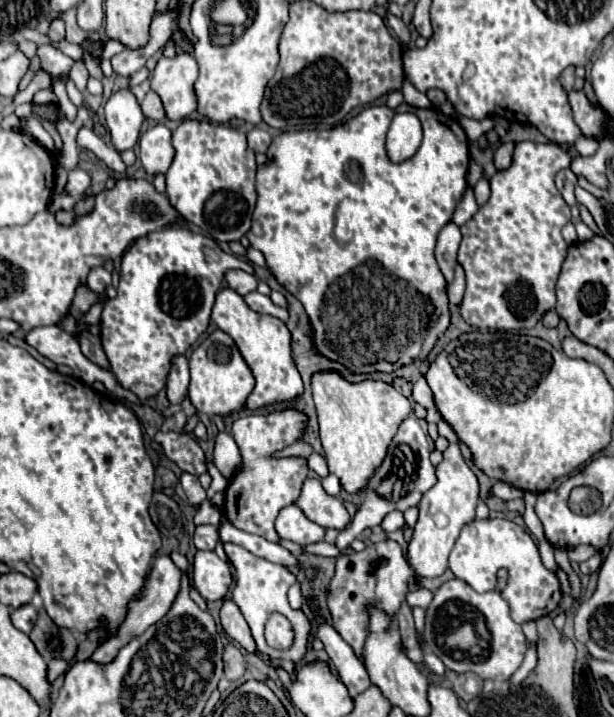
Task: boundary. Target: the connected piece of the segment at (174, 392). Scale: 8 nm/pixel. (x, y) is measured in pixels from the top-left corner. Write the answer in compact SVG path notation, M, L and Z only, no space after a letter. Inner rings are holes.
M175 355L167 379L167 397L171 403L181 403L189 385L189 361L185 355Z

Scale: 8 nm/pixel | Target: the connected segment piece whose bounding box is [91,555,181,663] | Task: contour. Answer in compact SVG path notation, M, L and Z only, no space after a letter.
M159 555L155 561L153 561L153 567L151 567L151 573L147 577L147 583L145 583L145 589L143 589L143 595L141 599L137 601L131 601L129 603L129 613L127 613L127 619L123 621L123 625L119 627L117 635L105 643L101 643L95 653L91 655L91 659L95 663L109 663L113 661L113 657L117 655L117 651L129 643L131 637L135 635L141 635L149 625L157 623L163 615L167 615L167 611L171 609L171 603L175 603L175 595L179 595L179 587L181 587L181 569L171 561L169 555Z

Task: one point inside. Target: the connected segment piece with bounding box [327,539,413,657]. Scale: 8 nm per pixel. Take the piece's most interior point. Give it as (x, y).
(378, 574)

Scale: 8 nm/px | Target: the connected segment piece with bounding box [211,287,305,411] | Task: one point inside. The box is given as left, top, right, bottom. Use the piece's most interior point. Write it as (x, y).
(265, 343)

